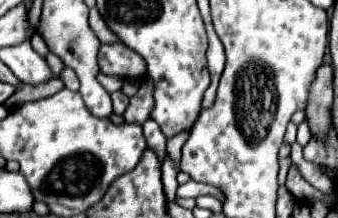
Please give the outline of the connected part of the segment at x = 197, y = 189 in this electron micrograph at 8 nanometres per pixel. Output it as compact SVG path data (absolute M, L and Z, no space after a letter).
M189 180L187 184L179 186L179 190L177 190L177 196L181 196L181 198L197 198L197 196L201 196L201 194L215 196L217 200L225 202L225 196L223 196L223 192L221 192L219 188L215 188L215 186L211 186L211 184L201 184L201 182Z

